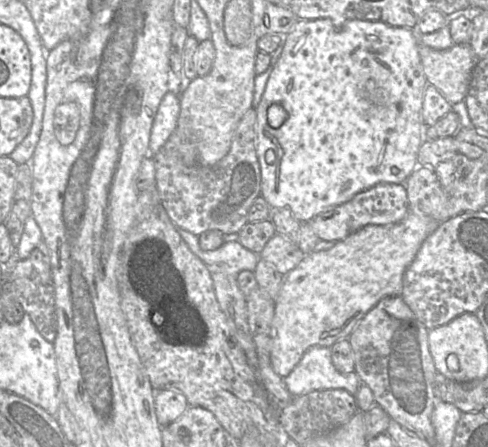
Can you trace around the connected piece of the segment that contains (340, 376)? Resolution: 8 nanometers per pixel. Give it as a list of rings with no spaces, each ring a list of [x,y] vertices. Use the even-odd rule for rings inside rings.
[[[325,346],[309,348],[283,380],[293,397],[326,389],[344,389],[354,396],[362,382],[355,372],[340,373],[332,363],[331,348]]]

